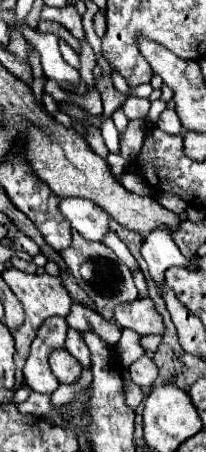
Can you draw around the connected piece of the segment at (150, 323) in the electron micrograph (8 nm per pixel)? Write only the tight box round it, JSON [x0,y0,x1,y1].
[113,297,163,335]

